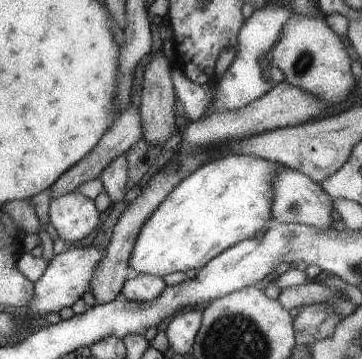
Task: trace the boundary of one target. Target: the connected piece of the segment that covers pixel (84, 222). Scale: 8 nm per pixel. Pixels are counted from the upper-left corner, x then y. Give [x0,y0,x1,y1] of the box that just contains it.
[47,191,100,244]

